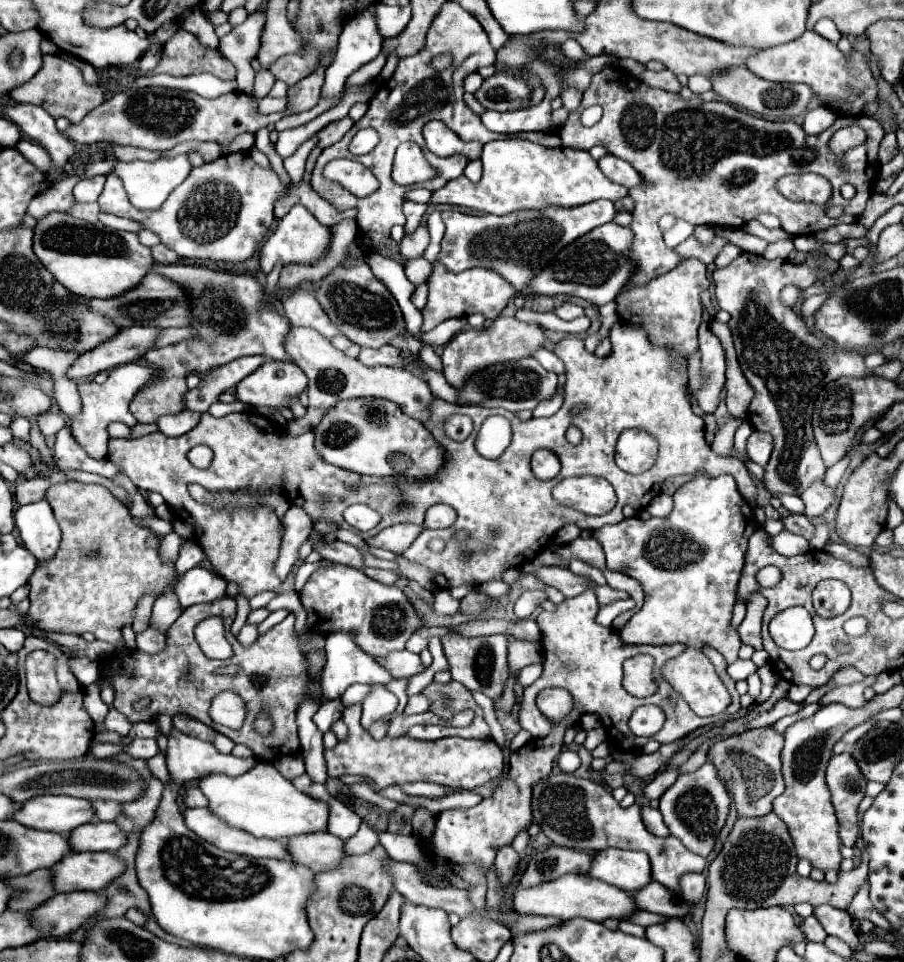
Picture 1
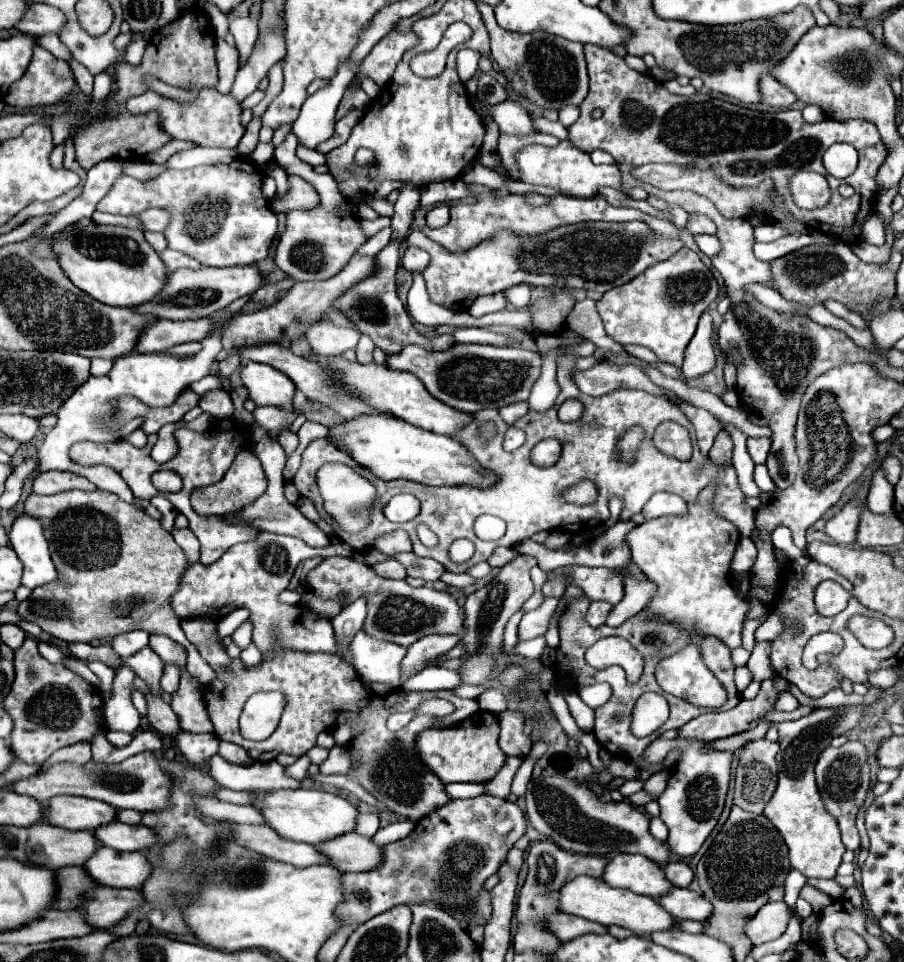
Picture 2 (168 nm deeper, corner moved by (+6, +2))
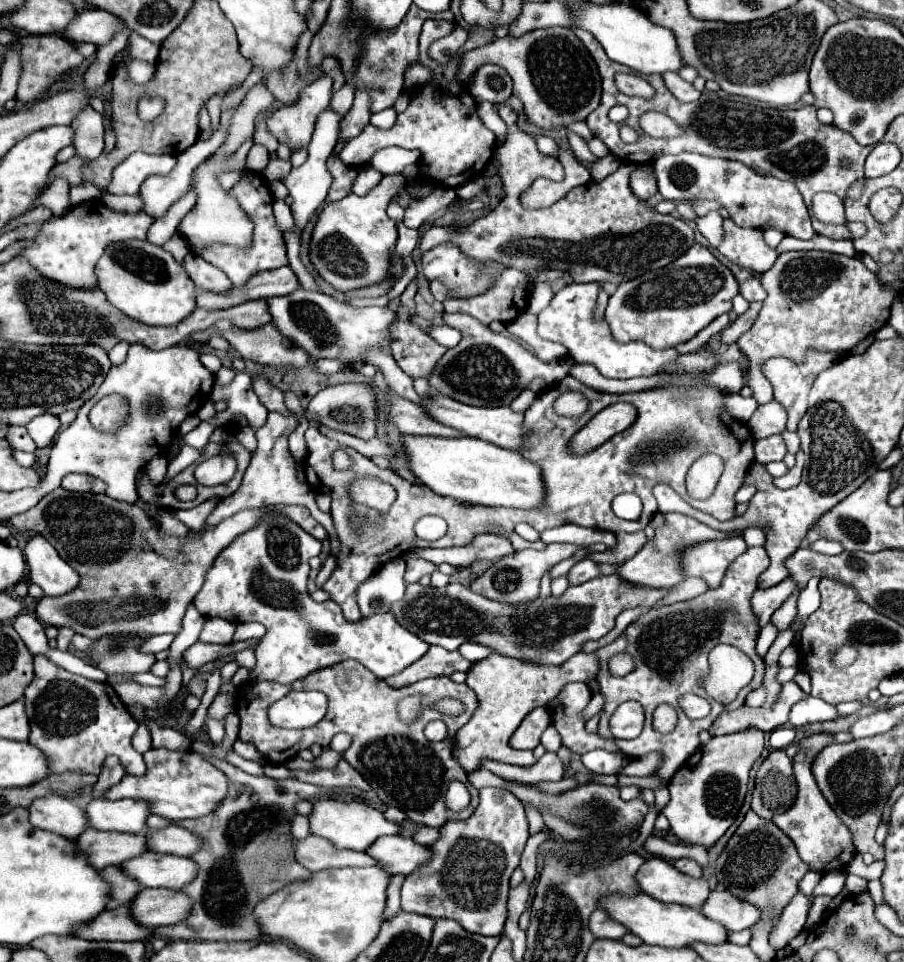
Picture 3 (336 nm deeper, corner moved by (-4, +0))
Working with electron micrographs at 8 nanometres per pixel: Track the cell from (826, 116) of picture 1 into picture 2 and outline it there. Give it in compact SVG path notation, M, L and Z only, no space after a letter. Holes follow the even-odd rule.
M806 106L802 112L804 112L804 120L810 122L810 124L818 124L818 122L826 120L824 112L818 106Z

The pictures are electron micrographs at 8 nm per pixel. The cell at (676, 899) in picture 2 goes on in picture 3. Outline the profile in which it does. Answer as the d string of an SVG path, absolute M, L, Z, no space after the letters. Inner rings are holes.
M714 890L706 904L702 906L702 912L708 918L714 918L716 922L722 922L728 930L738 932L744 928L752 928L760 920L760 908L744 902L740 898L734 898L726 890Z

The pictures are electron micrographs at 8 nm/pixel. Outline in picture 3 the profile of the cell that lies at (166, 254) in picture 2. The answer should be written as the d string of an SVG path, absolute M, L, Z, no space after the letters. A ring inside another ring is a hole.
M188 254L184 260L186 272L192 278L192 282L198 288L204 288L212 294L228 294L232 290L232 282L230 278L216 266L212 266L210 262L202 260L196 254Z

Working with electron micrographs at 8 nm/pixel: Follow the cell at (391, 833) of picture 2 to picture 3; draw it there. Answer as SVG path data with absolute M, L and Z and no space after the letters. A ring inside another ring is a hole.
M422 826L416 834L414 834L414 840L416 842L422 842L422 844L434 844L436 840L440 838L440 828L428 828L428 826Z

